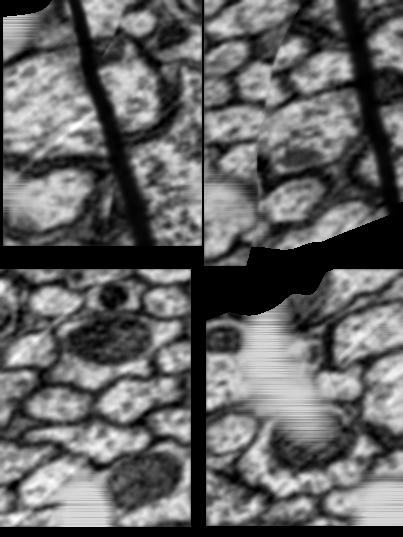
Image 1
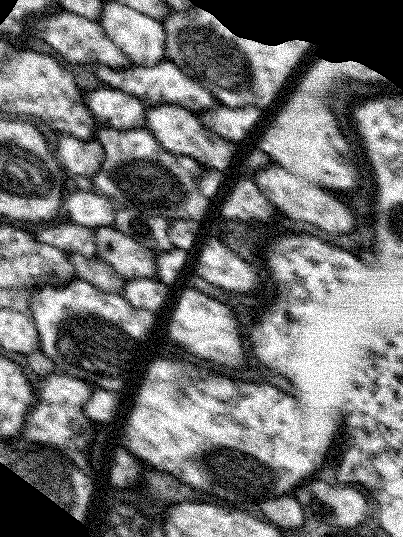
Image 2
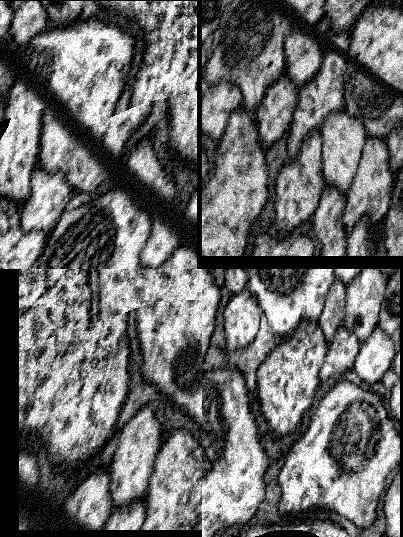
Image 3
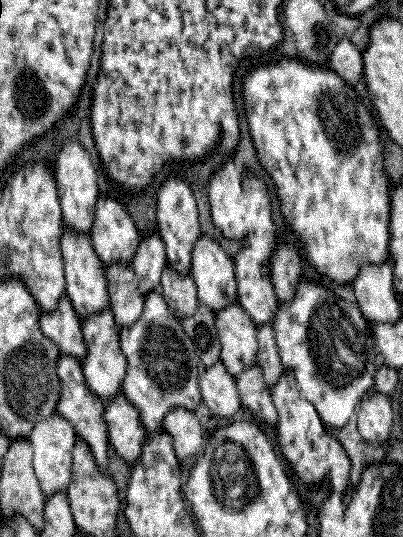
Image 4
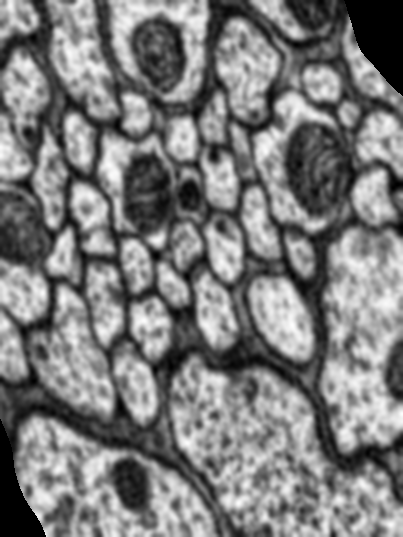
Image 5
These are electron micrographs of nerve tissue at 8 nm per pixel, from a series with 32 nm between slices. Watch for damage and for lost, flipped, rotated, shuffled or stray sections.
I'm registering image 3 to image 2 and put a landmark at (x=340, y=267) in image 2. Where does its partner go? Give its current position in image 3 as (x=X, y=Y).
(x=109, y=395)

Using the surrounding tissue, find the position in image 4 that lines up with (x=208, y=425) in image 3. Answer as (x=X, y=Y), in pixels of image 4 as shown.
(x=390, y=515)

